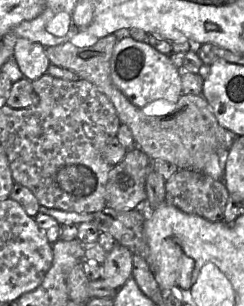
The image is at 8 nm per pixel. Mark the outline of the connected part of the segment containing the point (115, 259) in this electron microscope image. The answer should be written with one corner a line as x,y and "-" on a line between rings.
120,244
107,253
106,259
102,264
102,279
118,290
128,279
132,277
133,254
131,251

